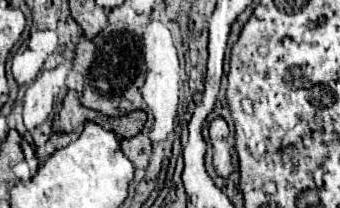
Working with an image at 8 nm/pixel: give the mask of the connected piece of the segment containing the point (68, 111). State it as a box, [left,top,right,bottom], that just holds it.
[60,91,94,135]

